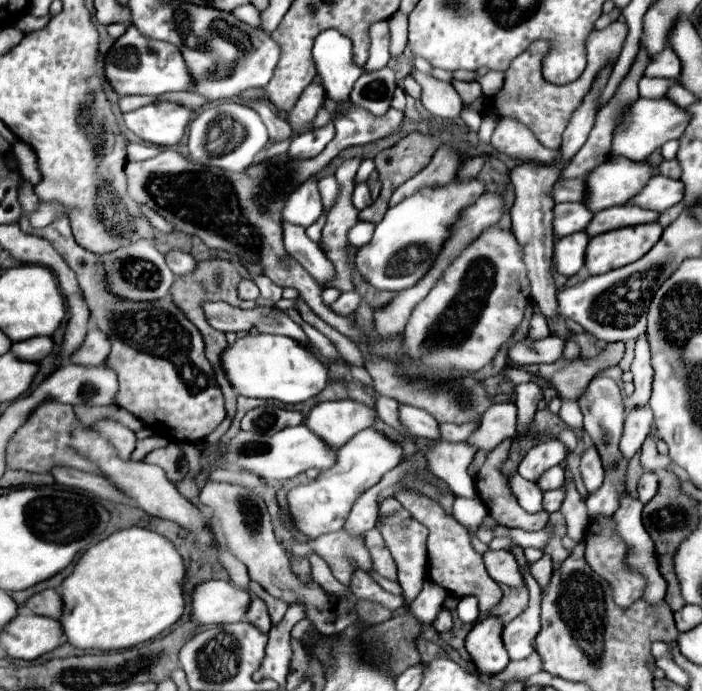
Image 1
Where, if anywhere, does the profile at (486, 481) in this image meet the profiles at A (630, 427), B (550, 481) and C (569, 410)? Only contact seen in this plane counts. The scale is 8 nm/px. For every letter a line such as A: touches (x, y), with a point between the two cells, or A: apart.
A: apart
B: apart
C: apart

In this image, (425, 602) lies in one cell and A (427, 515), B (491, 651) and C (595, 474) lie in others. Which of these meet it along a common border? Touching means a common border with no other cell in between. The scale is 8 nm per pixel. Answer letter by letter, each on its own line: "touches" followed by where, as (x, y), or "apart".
A: touches (438, 585)
B: apart
C: apart

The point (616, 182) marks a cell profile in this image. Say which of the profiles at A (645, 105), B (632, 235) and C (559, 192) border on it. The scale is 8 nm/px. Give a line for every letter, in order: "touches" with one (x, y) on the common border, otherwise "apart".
A: touches (627, 159)
B: apart
C: touches (584, 189)

